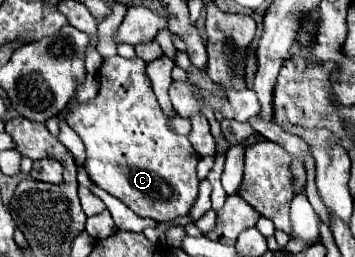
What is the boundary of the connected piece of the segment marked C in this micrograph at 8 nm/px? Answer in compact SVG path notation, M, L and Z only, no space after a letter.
M109 56L103 58L103 64L99 68L99 82L101 90L95 100L89 104L77 104L67 114L67 124L77 132L77 136L83 140L87 158L85 158L85 170L89 178L109 192L111 196L119 198L125 206L129 206L137 216L153 218L157 222L175 220L179 216L187 216L191 206L197 200L199 190L199 178L197 178L197 162L199 156L193 150L187 136L177 134L169 120L171 114L165 114L157 102L157 96L153 92L151 80L147 76L147 64L141 58L121 58L121 56Z

